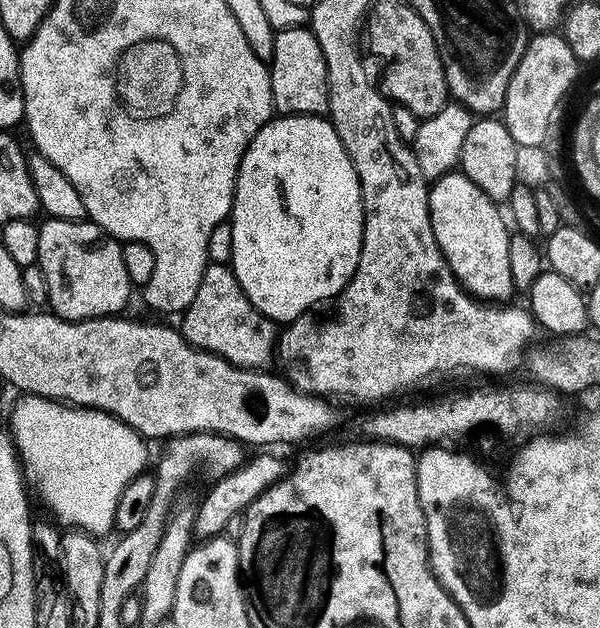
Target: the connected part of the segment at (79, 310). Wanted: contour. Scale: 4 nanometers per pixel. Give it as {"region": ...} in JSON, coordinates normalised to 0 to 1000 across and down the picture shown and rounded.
{"region":[[[78,347],[73,352],[65,357],[62,419],[75,436],[78,484],[83,495],[105,510],[162,510],[168,503],[190,503],[203,498],[202,494],[217,481],[218,463],[222,463],[215,435],[208,432],[205,389],[145,347],[137,350]]]}

